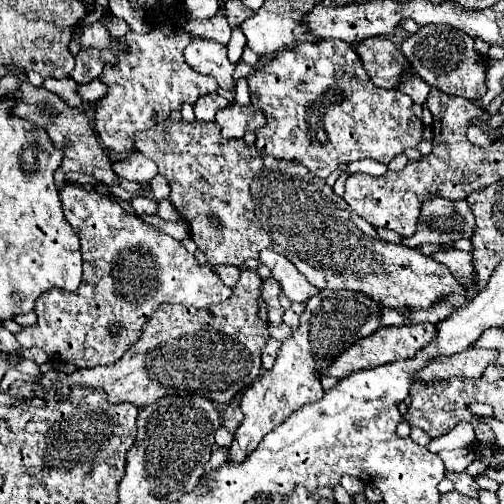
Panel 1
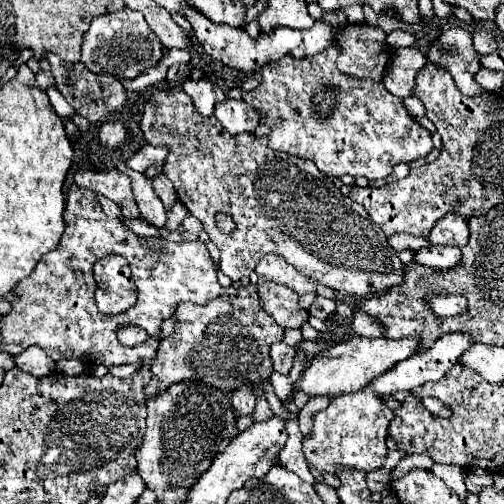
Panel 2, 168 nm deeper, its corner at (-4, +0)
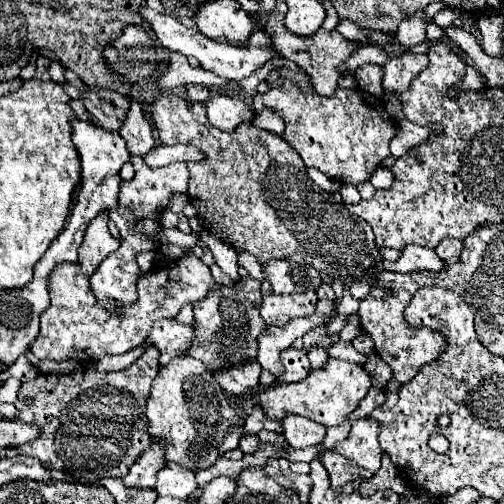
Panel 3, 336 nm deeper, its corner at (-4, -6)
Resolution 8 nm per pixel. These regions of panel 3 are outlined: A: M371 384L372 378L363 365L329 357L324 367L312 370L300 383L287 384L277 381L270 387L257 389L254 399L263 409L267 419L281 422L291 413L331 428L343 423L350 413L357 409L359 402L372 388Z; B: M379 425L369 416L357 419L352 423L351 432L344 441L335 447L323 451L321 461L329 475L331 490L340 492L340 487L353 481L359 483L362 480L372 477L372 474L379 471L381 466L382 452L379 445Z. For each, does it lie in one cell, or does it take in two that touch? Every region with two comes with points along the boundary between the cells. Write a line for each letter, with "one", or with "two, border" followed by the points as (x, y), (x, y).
A: one
B: two, border (332, 449), (352, 461), (372, 473)

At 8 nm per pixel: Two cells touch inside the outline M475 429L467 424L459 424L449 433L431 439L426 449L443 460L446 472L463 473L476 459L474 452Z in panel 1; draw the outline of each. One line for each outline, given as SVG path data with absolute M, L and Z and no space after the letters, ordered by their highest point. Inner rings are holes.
M459 424L454 429L451 429L449 433L441 435L441 437L435 437L431 439L427 444L426 449L430 453L439 453L439 451L455 449L464 449L465 447L474 447L475 441L475 429L467 424Z
M465 447L464 449L455 449L454 451L439 451L437 455L443 460L446 472L463 473L467 466L476 459L474 447Z

